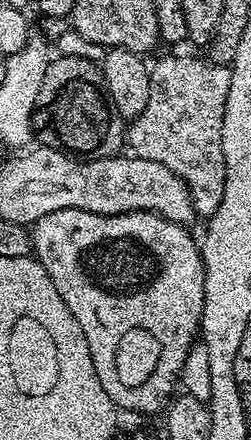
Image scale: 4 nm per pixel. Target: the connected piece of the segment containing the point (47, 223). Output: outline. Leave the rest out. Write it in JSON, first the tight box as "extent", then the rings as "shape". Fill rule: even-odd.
{"extent":[31,210,205,414],"shape":[[[60,210],[43,216],[32,223],[31,237],[33,254],[44,268],[45,274],[51,276],[53,290],[59,292],[61,305],[71,308],[71,316],[83,328],[83,336],[87,340],[87,348],[91,352],[91,364],[95,364],[95,376],[99,376],[99,384],[103,384],[103,392],[111,396],[114,407],[134,410],[137,414],[153,414],[156,410],[166,409],[167,403],[174,397],[179,386],[181,369],[187,360],[195,339],[201,329],[201,313],[205,303],[205,265],[201,259],[201,247],[198,239],[189,235],[186,227],[175,224],[171,220],[163,220],[157,214],[147,212],[131,212],[130,214],[96,214],[82,210]]]}

